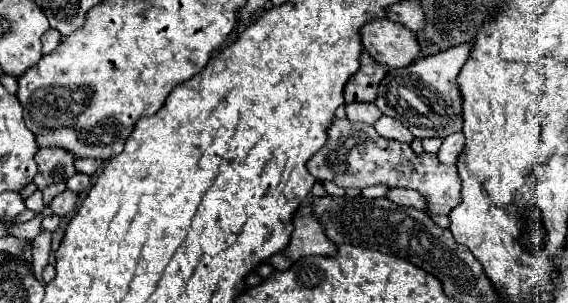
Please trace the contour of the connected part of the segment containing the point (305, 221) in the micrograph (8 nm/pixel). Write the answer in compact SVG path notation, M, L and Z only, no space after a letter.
M301 206L293 214L291 242L287 244L285 250L273 254L267 262L277 270L287 270L295 260L313 254L321 254L321 256L335 254L335 244L331 244L325 238L323 228L319 228L319 222L311 214L311 208Z

